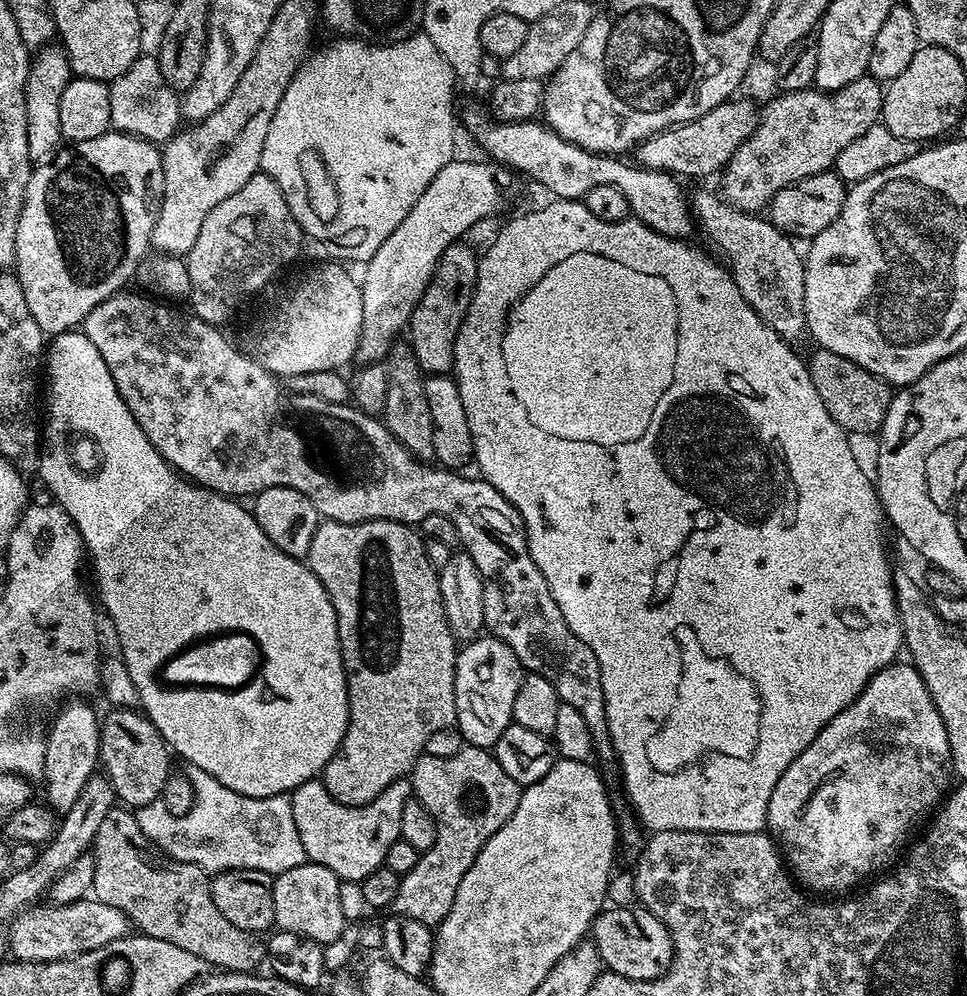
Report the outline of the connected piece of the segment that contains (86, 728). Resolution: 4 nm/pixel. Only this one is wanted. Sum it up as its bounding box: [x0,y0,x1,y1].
[44,698,102,814]

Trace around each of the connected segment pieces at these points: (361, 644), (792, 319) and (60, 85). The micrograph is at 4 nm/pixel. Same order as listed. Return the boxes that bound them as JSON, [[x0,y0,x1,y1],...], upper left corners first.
[[306,520,458,806],[690,192,806,342],[24,46,74,165]]

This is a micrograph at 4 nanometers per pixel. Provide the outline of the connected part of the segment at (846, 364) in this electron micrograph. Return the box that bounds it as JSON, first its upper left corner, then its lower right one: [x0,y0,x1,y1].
[807,347,894,436]

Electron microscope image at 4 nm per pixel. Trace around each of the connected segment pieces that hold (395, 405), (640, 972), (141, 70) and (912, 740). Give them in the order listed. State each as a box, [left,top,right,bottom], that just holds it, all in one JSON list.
[[382,342,435,462],[590,906,676,980],[109,54,182,145],[767,662,951,892]]

